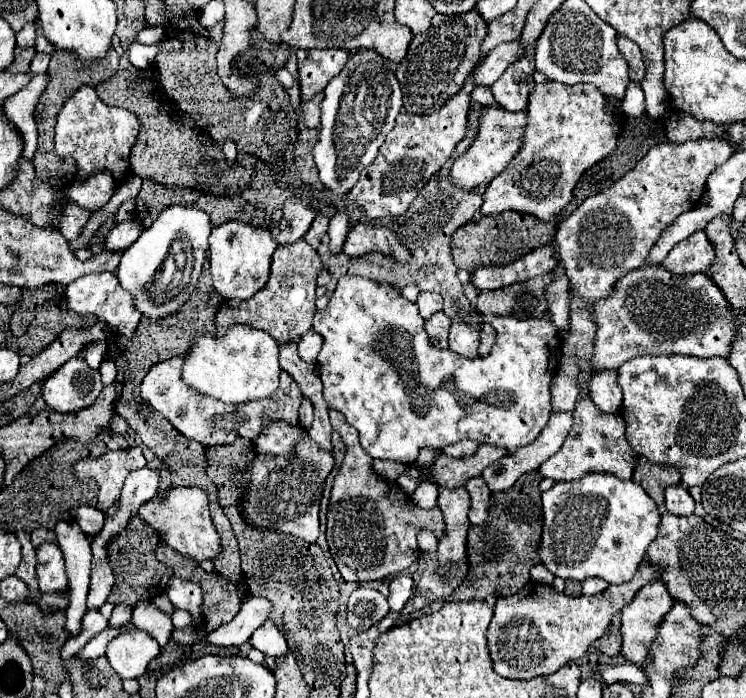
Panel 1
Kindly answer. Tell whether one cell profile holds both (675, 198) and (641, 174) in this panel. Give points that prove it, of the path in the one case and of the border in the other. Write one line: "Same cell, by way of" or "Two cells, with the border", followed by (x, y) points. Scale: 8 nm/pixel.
Same cell, by way of (657, 189)

